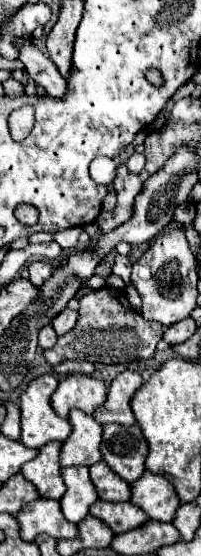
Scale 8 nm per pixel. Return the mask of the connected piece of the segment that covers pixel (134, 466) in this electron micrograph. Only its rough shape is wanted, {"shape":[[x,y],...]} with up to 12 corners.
{"shape":[[105,425],[103,461],[127,483],[145,471],[139,425]]}

